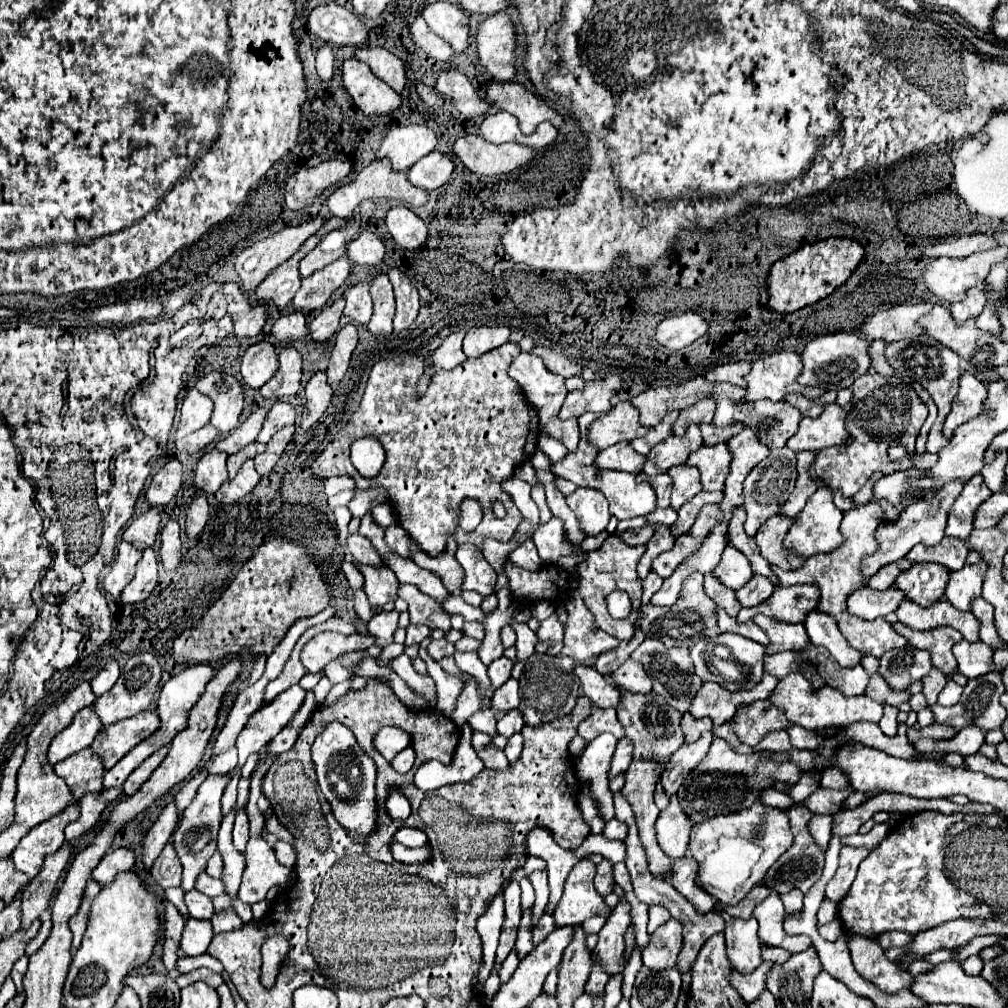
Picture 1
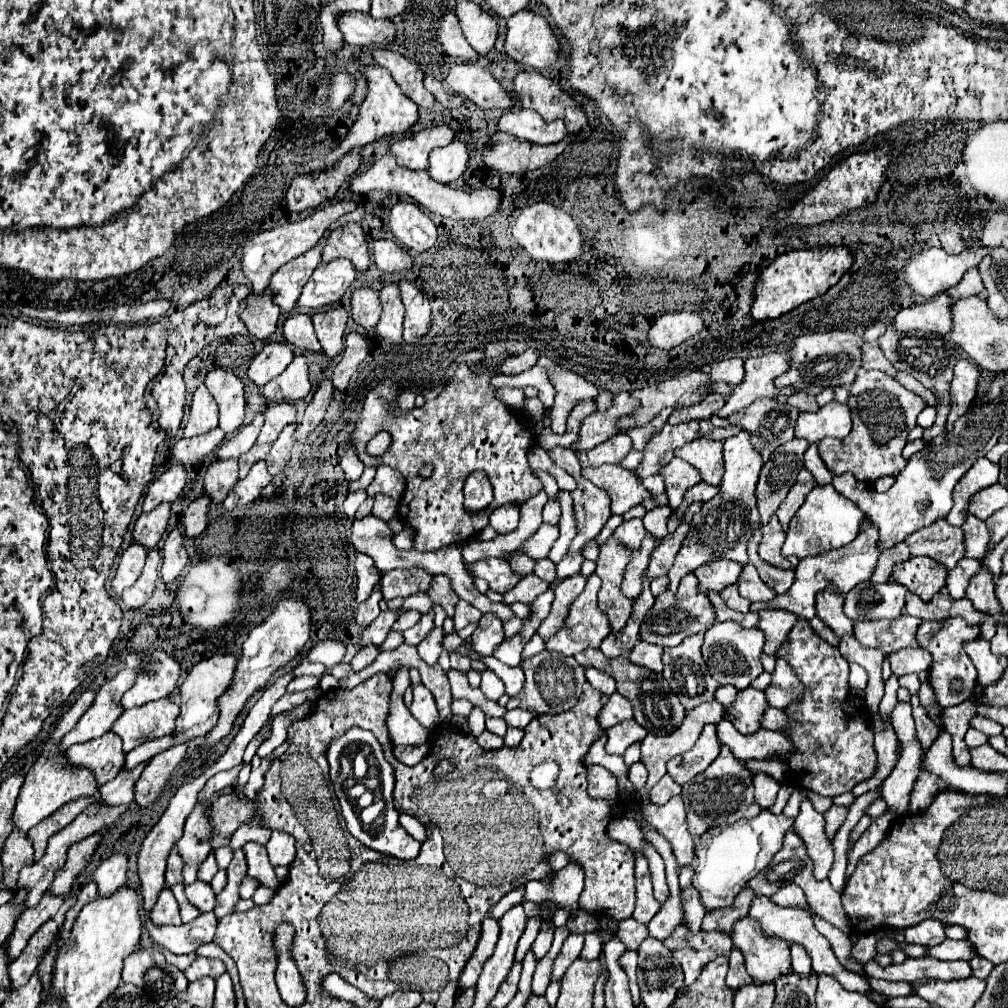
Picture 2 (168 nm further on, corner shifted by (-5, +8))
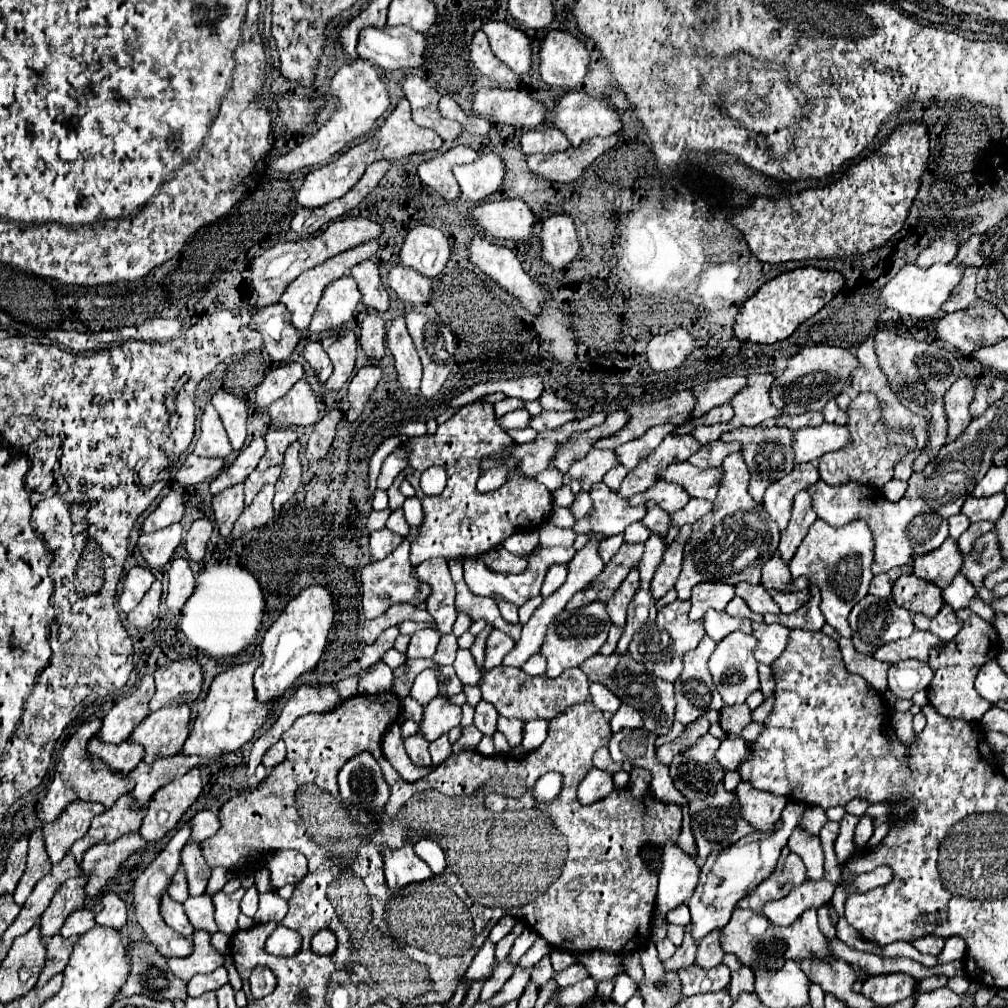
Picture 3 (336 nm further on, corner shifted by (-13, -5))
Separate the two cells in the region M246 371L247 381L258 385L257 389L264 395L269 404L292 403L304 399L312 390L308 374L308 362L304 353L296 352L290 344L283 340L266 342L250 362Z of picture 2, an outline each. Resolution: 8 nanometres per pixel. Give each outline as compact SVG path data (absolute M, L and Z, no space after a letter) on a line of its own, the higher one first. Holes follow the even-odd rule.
M283 340L266 342L257 352L246 371L247 381L253 381L261 390L274 377L281 375L295 357L295 349Z
M296 352L285 371L268 381L260 392L269 404L283 404L304 399L311 390L307 359L304 353Z

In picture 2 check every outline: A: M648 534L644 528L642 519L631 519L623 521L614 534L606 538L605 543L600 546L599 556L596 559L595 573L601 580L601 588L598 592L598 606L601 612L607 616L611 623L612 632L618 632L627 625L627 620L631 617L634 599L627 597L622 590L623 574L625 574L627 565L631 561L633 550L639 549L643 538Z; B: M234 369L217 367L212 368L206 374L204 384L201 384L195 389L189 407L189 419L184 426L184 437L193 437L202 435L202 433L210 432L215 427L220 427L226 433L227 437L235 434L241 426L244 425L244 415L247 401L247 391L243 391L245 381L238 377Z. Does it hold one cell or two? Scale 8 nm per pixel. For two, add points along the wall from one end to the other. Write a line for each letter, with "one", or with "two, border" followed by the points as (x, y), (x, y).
A: two, border (614, 533), (614, 536), (621, 543), (632, 550)
B: two, border (204, 383), (217, 406), (218, 425)

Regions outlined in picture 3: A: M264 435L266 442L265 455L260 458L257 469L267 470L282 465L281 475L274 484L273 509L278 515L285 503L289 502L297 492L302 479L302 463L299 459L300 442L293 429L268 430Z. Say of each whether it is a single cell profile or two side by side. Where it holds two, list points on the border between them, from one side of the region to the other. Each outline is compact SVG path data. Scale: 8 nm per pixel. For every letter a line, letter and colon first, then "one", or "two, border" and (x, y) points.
A: two, border (296, 441), (293, 441), (284, 451), (282, 464)

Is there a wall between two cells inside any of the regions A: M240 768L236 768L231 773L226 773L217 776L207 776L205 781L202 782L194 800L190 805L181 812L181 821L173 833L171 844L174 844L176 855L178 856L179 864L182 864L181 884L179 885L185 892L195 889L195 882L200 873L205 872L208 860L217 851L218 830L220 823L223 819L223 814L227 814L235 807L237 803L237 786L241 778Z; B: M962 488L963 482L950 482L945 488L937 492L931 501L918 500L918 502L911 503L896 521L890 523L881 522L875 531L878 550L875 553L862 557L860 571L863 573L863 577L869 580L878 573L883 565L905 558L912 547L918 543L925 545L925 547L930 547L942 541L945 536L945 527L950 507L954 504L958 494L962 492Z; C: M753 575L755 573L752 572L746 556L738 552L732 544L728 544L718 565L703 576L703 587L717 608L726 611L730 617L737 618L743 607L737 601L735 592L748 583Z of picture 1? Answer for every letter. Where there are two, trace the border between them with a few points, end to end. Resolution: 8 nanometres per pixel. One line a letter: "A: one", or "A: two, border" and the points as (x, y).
A: two, border (231, 773), (230, 780), (225, 785), (220, 798), (220, 807), (223, 813)
B: one
C: two, border (711, 572), (721, 584), (734, 592)

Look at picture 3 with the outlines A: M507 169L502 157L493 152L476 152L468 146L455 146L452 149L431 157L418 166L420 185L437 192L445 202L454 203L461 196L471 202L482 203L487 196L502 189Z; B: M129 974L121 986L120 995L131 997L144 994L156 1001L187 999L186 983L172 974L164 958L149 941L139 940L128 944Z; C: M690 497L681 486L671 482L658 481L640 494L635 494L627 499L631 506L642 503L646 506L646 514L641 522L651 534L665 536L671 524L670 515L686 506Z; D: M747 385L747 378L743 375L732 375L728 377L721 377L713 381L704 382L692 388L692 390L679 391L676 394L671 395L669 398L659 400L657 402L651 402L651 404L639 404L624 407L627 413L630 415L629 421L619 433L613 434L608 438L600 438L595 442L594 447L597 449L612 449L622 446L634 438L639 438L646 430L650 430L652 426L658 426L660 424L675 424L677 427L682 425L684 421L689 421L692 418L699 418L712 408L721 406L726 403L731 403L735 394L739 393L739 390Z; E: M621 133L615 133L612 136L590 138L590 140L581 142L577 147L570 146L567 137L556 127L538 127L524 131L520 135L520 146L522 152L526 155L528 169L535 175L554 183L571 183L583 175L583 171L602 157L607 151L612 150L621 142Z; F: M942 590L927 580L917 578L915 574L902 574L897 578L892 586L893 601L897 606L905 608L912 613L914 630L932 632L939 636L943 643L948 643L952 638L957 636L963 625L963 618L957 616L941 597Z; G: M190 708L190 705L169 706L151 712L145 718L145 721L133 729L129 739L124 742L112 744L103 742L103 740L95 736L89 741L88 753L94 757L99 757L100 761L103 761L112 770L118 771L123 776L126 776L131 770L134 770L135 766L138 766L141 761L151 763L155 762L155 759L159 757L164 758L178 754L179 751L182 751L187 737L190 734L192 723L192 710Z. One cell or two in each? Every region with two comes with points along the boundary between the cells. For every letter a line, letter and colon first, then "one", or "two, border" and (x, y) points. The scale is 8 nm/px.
A: two, border (480, 152), (474, 160), (458, 164), (452, 169), (452, 174), (458, 184), (461, 195)
B: one
C: two, border (645, 504), (648, 501), (652, 501), (670, 514)
D: two, border (692, 390), (695, 399), (690, 411), (692, 417)
E: two, border (570, 146), (558, 152), (526, 155)
F: two, border (944, 603), (934, 616), (929, 617), (917, 612), (912, 615)
G: two, border (128, 739), (136, 741), (143, 747), (144, 754), (142, 760)

